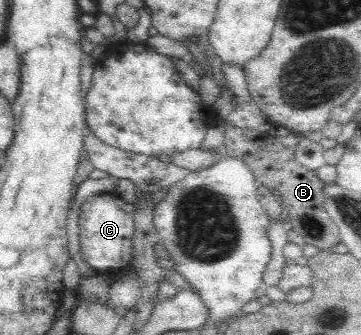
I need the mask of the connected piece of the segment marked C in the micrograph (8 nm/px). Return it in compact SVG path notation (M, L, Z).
M115 192L94 194L83 202L78 216L79 247L81 259L98 273L126 270L131 267L133 258L132 238L135 230L133 203L128 203Z

